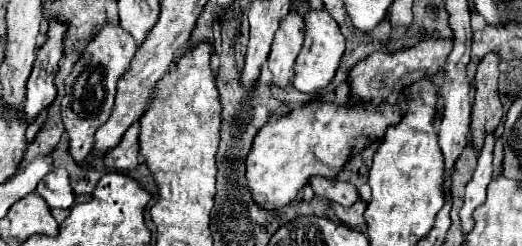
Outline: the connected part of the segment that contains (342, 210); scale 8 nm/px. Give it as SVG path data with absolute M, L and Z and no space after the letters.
M357 201L357 203L351 205L351 207L341 207L341 205L337 205L337 203L331 203L331 207L333 207L335 215L341 219L341 223L345 223L345 225L349 225L349 227L353 227L353 229L365 223L365 221L363 221L363 211L365 211L365 203L363 203L363 201Z

